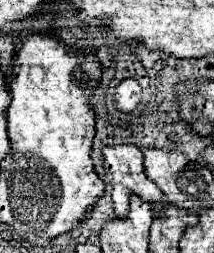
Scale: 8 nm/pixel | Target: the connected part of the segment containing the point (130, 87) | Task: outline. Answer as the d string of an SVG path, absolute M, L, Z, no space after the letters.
M123 78L117 86L115 86L115 94L113 94L113 100L115 100L115 108L119 112L133 112L139 104L141 104L141 86L135 78Z

